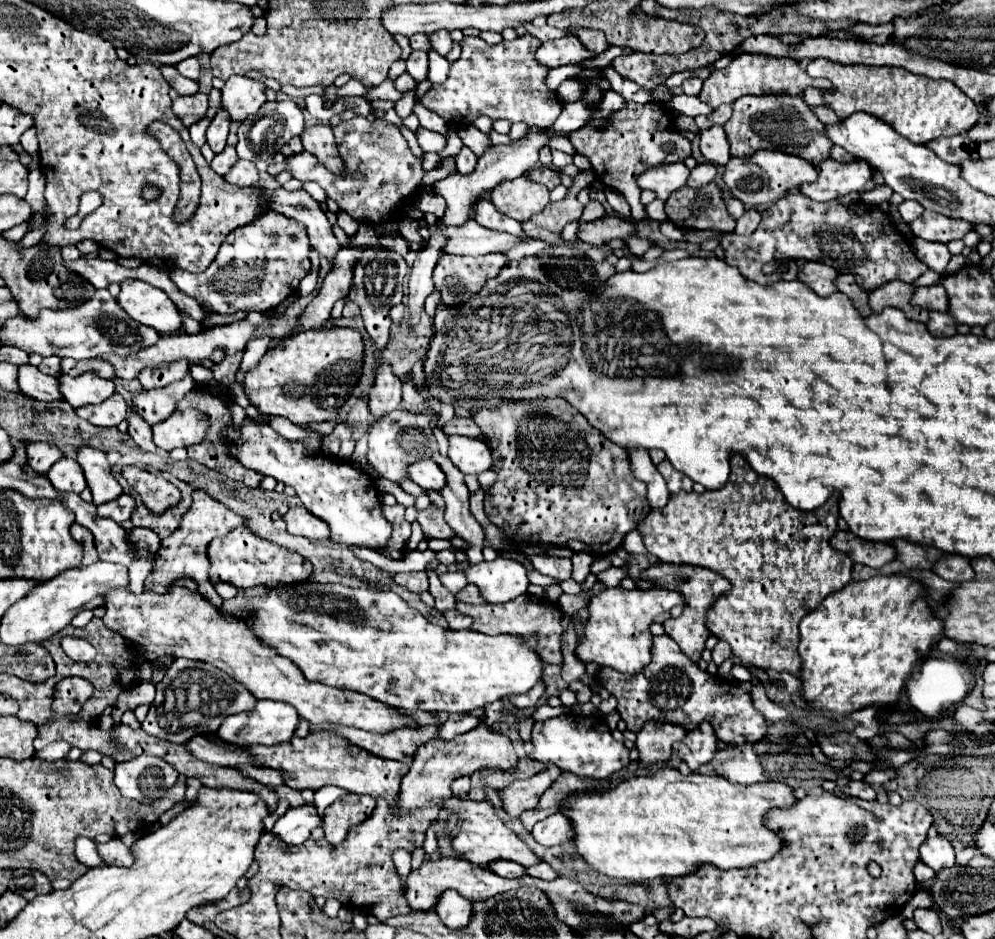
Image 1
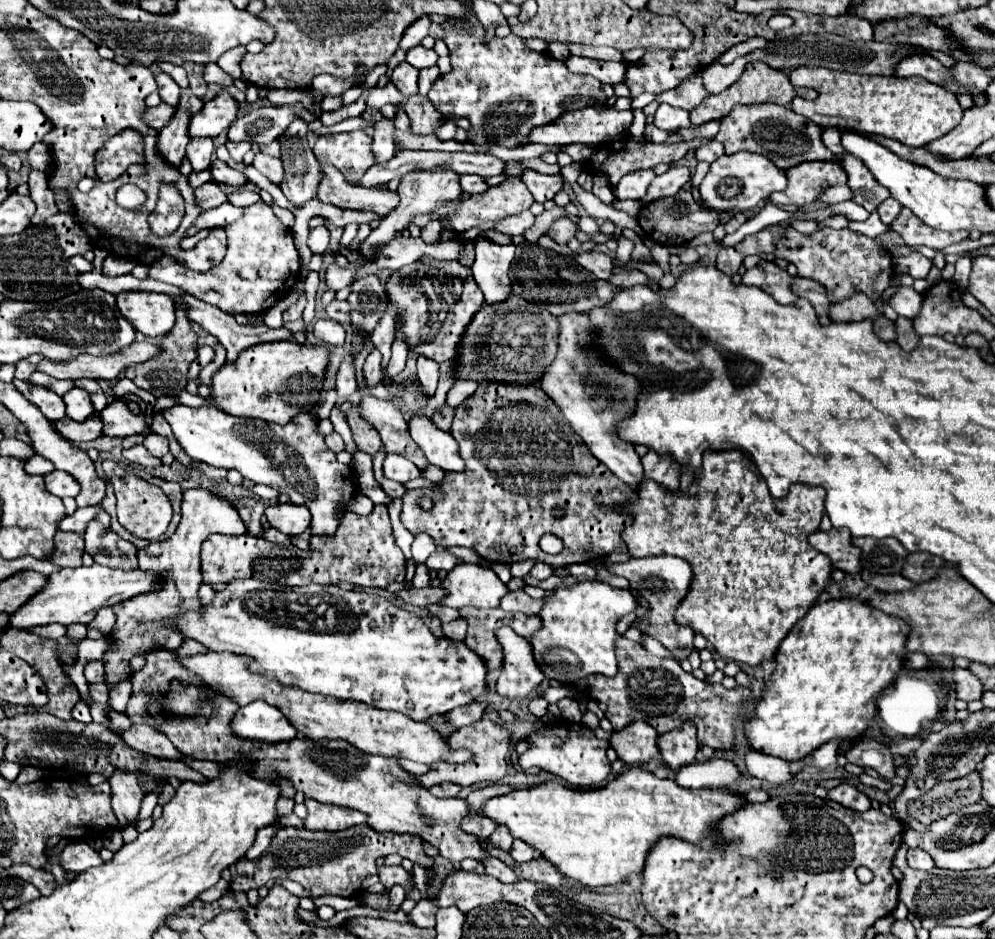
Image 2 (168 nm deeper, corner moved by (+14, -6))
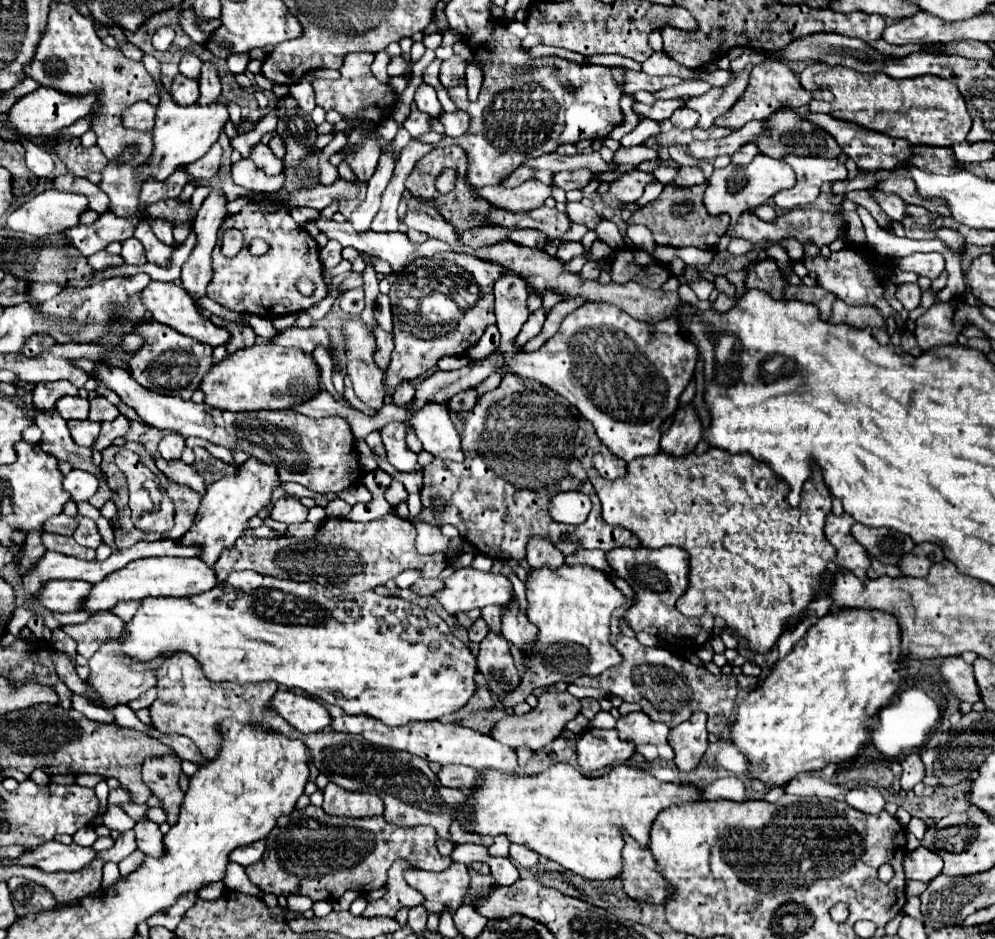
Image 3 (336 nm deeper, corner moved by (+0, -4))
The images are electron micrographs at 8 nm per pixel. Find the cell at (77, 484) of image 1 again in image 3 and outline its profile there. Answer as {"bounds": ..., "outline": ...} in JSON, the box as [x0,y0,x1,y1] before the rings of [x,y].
{"bounds":[64,469,98,503],"outline":[[[72,469],[64,477],[64,489],[70,493],[70,499],[74,503],[88,501],[98,489],[98,479],[92,473],[86,473],[86,471],[80,471],[80,469]]]}

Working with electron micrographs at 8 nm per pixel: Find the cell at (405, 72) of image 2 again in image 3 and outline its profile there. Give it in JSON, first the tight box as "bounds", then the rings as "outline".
{"bounds":[414,83,442,117],"outline":[[[422,83],[418,87],[414,101],[416,101],[420,111],[424,111],[424,113],[428,113],[432,117],[438,117],[442,113],[442,105],[440,105],[440,101],[436,97],[436,91],[430,85],[426,85],[426,83]]]}

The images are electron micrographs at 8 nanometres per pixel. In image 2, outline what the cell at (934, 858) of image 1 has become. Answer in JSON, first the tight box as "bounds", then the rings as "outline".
{"bounds":[908,849,936,871],"outline":[[[908,849],[908,865],[912,869],[922,869],[922,871],[930,871],[936,867],[934,859],[922,849]]]}

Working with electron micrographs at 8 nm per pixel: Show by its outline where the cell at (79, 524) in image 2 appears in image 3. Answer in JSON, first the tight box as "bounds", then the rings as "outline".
{"bounds":[42,513,74,535],"outline":[[[64,513],[48,519],[42,527],[44,533],[58,533],[58,535],[72,535],[74,533],[74,519],[66,517]]]}

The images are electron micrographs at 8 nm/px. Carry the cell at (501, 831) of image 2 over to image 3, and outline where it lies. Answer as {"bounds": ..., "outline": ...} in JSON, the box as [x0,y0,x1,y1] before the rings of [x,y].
{"bounds":[488,837,510,857],"outline":[[[496,837],[494,843],[488,847],[488,855],[490,857],[508,857],[508,847],[510,847],[510,841],[506,841],[504,837]]]}

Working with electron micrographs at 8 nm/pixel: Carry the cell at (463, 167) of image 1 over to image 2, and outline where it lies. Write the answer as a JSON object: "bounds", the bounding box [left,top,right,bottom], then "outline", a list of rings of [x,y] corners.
{"bounds":[460,175,488,195],"outline":[[[460,175],[460,187],[468,195],[484,193],[488,189],[488,185],[484,183],[484,179],[480,175]]]}

